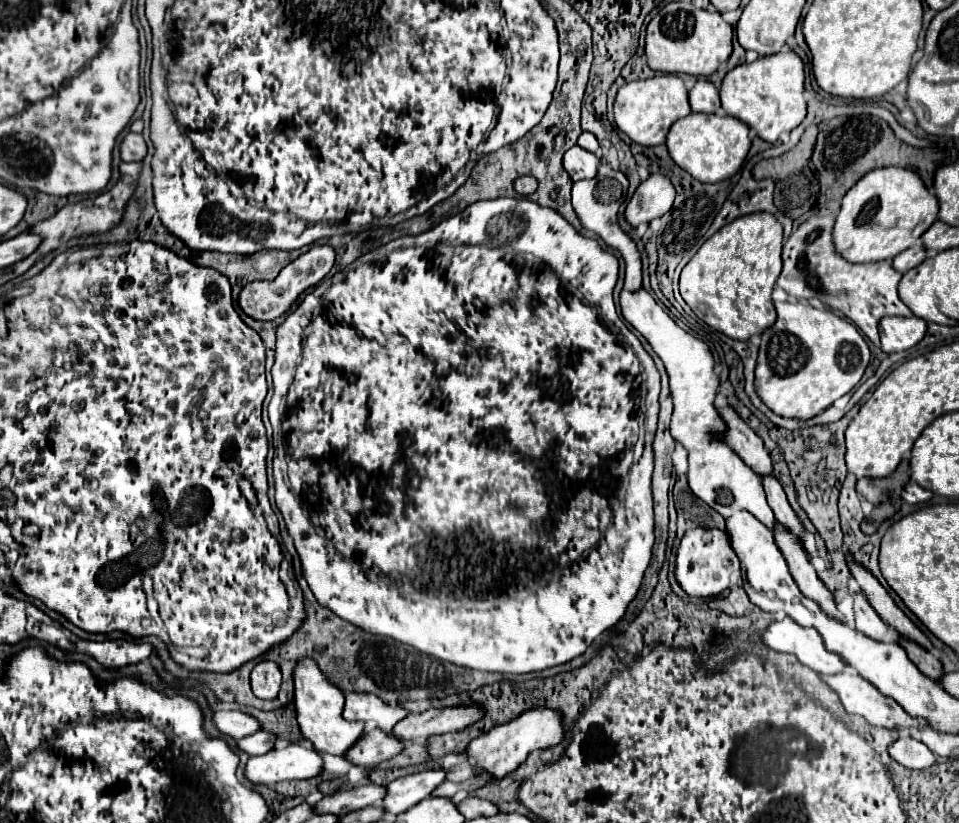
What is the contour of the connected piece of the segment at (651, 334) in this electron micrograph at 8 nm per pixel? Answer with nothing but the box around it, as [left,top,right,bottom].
[620,289,776,531]

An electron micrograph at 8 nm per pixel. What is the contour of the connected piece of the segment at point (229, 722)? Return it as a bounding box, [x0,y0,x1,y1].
[214,711,260,739]

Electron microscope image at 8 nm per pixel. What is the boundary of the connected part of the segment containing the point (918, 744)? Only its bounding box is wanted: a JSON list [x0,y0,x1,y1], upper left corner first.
[888,737,936,769]

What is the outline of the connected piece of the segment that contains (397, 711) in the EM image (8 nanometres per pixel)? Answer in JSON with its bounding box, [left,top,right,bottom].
[344,693,408,731]

